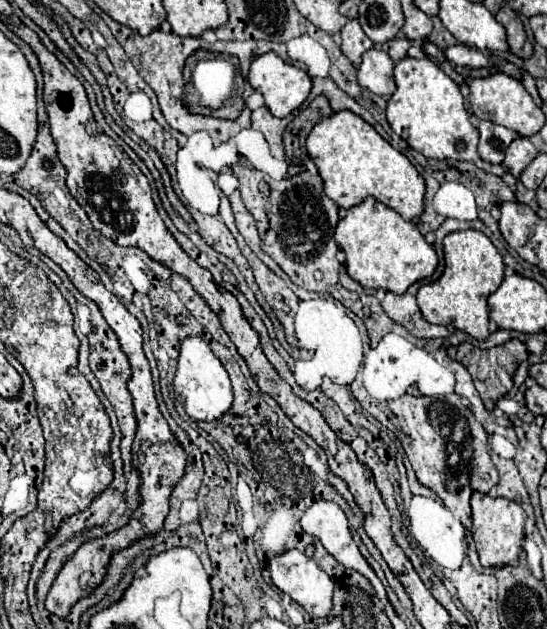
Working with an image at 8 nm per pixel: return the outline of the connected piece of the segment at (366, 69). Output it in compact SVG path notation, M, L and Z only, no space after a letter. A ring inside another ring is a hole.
M372 48L362 54L362 64L358 68L358 84L378 96L390 96L396 90L394 84L394 62L384 50Z

